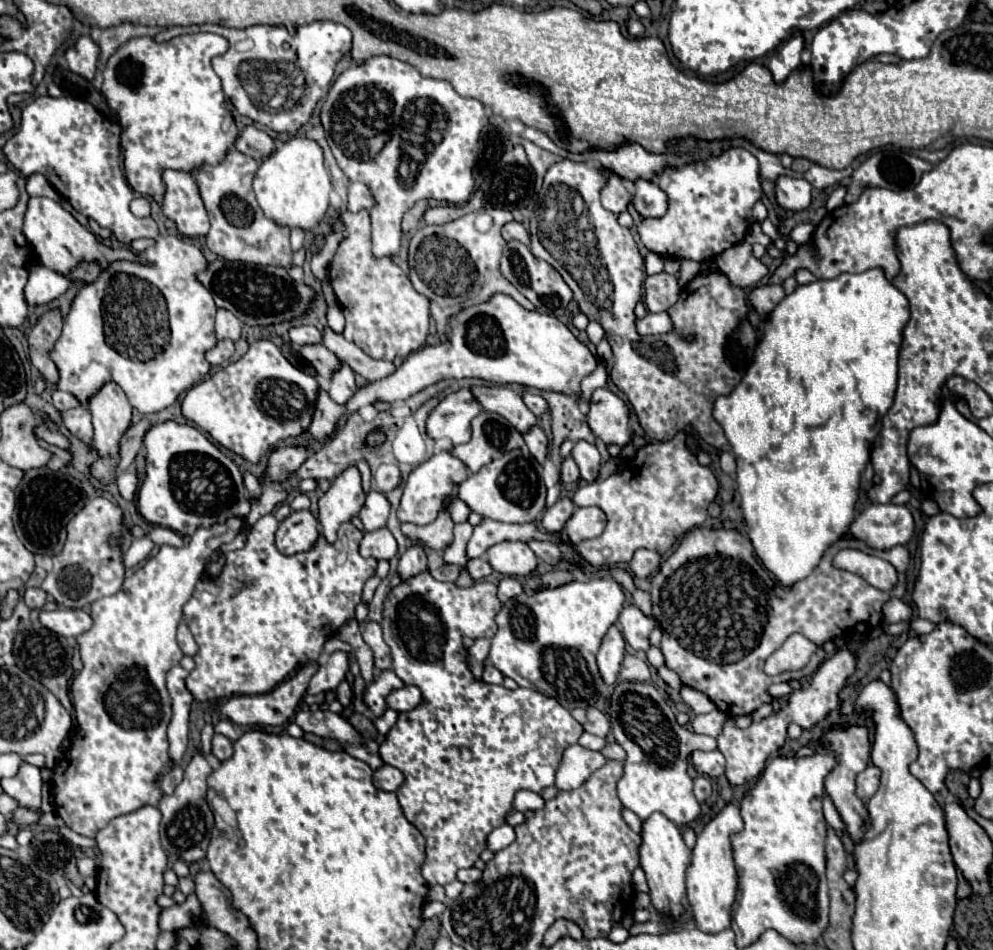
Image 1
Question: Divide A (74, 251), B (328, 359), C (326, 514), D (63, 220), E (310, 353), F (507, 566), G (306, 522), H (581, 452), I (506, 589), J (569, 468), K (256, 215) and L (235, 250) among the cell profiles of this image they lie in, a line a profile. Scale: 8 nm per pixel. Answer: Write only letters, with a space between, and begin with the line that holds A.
A D
B E
C
F
G
H
I
J
K L

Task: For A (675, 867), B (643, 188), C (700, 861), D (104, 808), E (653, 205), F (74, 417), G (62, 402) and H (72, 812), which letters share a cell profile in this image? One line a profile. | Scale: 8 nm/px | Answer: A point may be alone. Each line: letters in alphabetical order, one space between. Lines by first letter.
A
B E
C
D H
F
G

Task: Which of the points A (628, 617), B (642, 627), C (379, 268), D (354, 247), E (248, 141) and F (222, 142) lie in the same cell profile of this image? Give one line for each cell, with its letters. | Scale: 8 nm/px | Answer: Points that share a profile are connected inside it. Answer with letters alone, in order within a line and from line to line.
A B
C D
E
F

